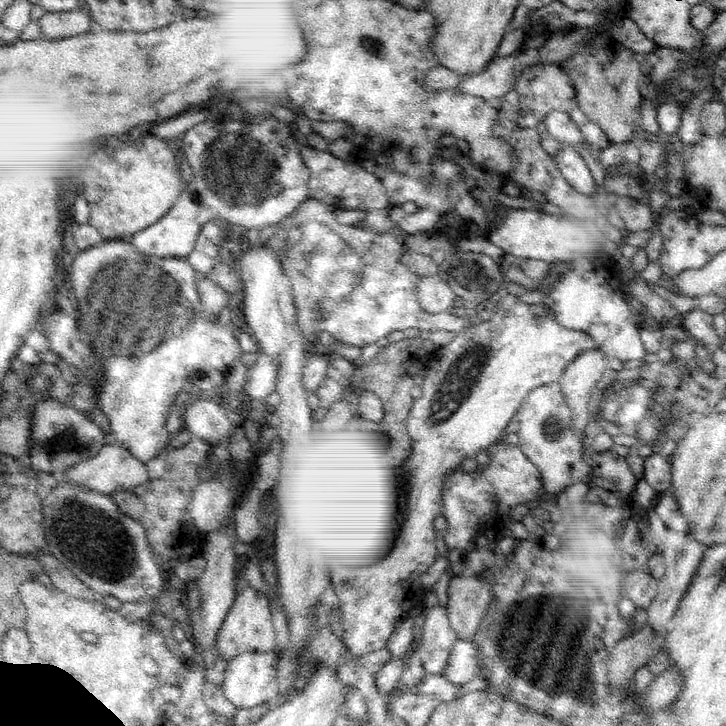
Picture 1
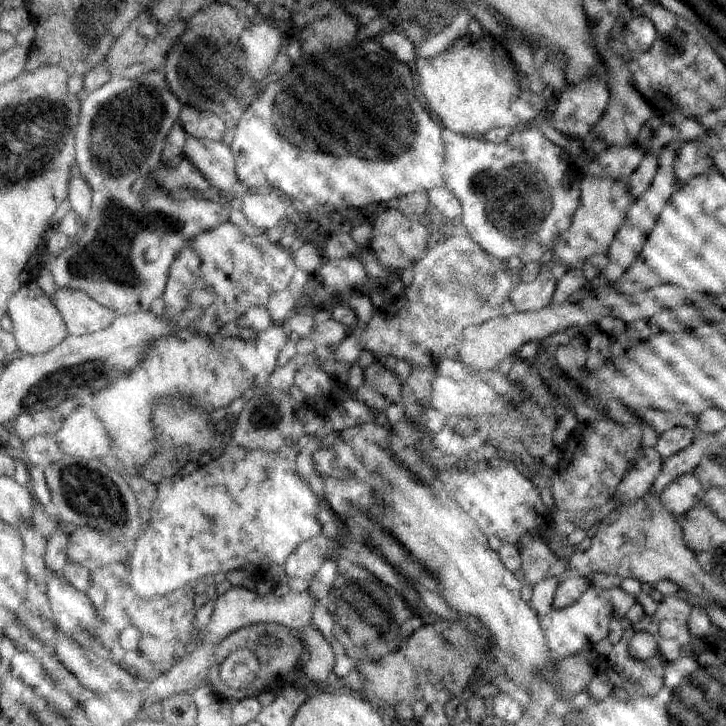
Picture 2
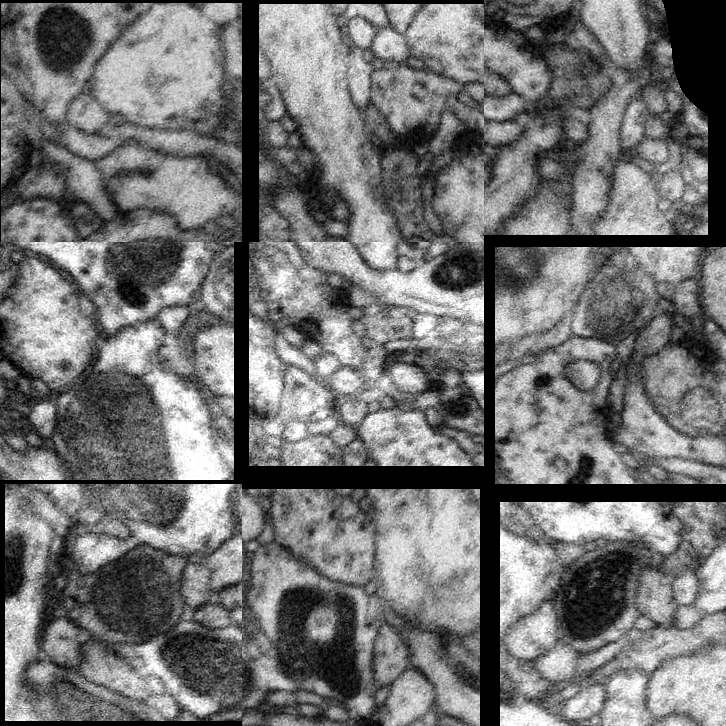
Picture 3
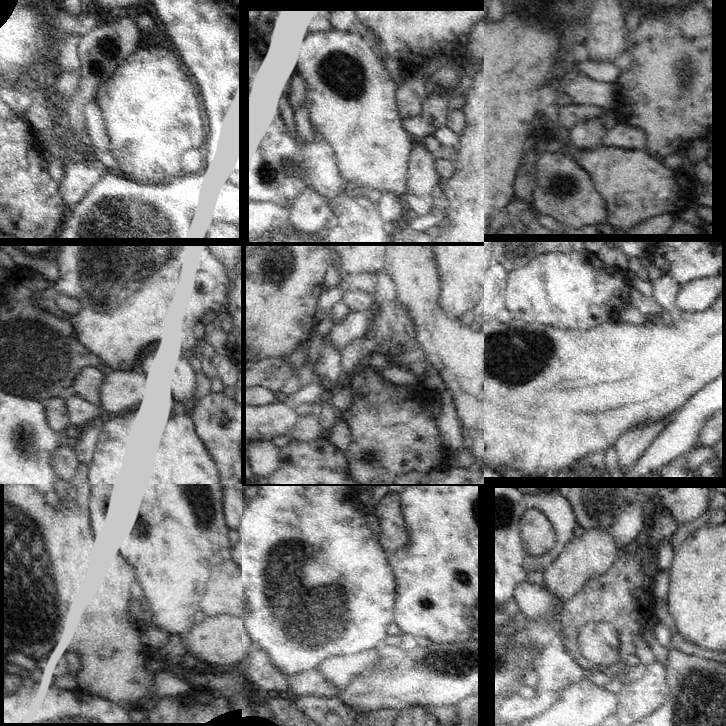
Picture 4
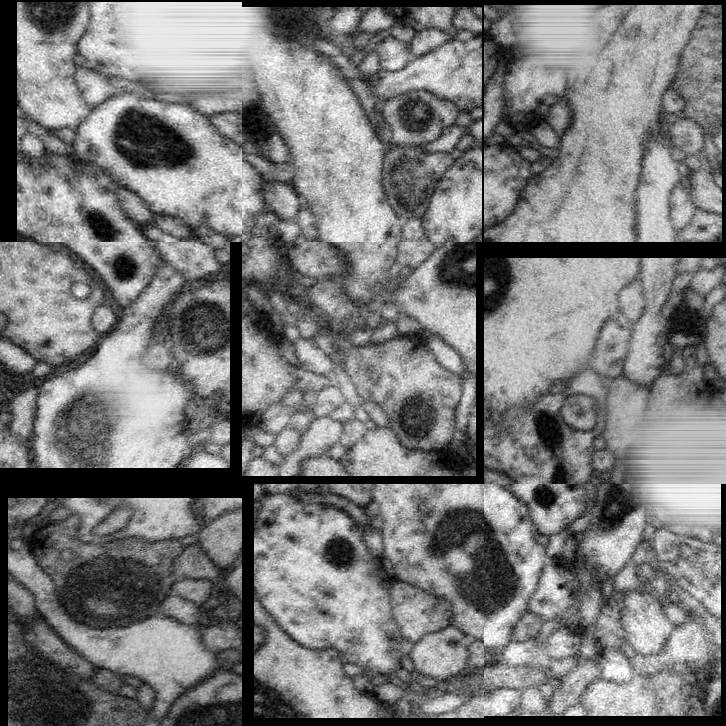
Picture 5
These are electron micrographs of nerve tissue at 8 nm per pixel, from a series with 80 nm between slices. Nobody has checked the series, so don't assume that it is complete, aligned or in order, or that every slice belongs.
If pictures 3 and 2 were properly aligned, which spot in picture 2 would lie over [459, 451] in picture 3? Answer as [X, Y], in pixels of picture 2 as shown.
[215, 416]

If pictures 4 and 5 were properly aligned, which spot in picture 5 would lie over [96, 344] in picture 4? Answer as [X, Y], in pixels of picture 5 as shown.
[161, 537]

